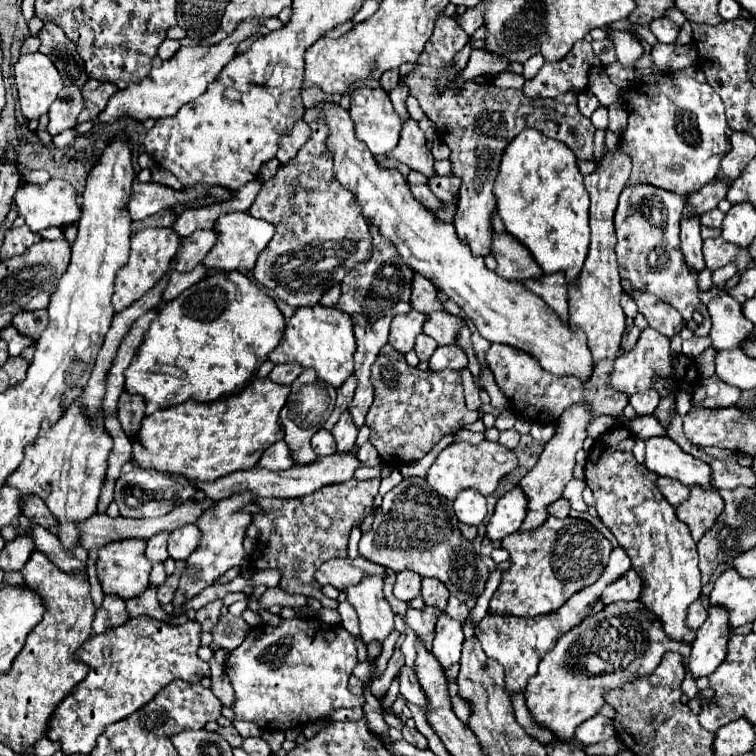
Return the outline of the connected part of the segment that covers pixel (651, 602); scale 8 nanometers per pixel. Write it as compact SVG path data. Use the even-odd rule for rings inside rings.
M615 425L607 433L603 433L593 449L589 451L587 463L585 463L585 483L591 487L593 497L595 497L595 509L601 521L615 533L617 541L621 547L631 557L633 569L641 575L643 579L643 591L639 601L643 601L663 623L665 633L671 639L683 639L691 641L695 637L695 631L689 631L685 625L687 617L687 607L699 597L701 593L701 573L697 567L697 547L695 541L689 533L689 527L677 519L675 509L671 507L669 501L665 501L663 493L657 487L657 473L649 471L645 465L639 465L631 453L635 445L633 433L625 425Z

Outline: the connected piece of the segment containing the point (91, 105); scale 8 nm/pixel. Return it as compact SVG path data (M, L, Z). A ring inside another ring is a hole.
M89 79L83 87L83 99L85 99L85 109L79 115L79 123L83 121L93 121L97 115L101 115L103 107L109 103L109 99L119 91L113 83L101 83L95 79Z

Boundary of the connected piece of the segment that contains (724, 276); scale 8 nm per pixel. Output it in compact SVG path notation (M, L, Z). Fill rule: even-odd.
M729 263L729 265L725 265L725 267L721 267L721 269L717 269L717 271L713 271L713 283L715 285L723 285L725 281L729 281L733 275L735 275L735 265L733 263Z

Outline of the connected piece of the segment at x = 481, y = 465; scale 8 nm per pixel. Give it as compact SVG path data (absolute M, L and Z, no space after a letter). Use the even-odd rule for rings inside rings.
M455 441L449 447L445 447L437 459L433 461L431 469L427 471L425 481L443 497L455 499L459 491L463 489L475 489L481 495L491 495L497 489L497 483L501 477L509 475L519 465L519 459L513 449L497 443L497 441L481 441L479 445L471 445L465 441Z

